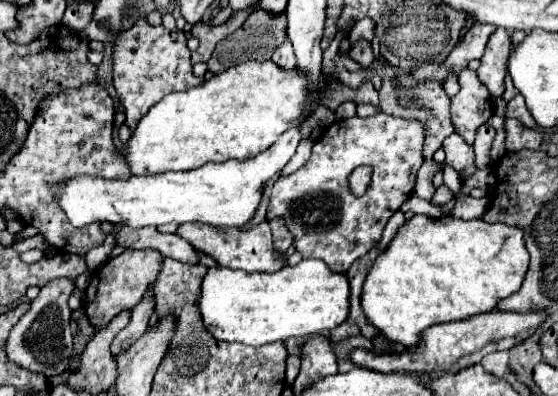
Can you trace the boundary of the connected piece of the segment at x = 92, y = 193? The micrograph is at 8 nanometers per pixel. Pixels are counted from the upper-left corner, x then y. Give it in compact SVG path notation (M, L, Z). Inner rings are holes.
M292 128L260 156L248 160L228 160L224 164L204 164L192 172L164 172L152 176L132 176L128 180L104 180L94 176L70 178L58 196L72 226L82 228L90 222L118 222L132 228L160 226L168 222L202 222L214 228L248 224L262 200L266 182L286 166L300 142L300 128Z

